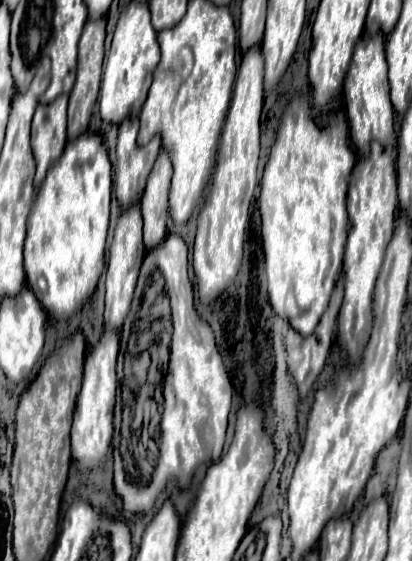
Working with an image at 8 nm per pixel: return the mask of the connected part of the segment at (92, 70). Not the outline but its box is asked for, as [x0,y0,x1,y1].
[68,18,106,140]

